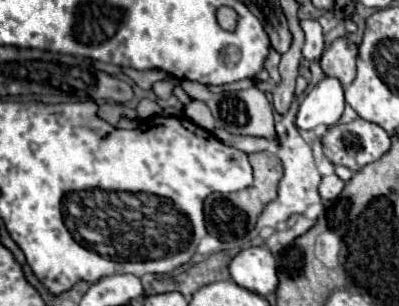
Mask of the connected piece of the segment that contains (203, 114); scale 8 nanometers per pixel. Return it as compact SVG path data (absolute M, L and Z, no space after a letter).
M193 100L191 104L185 106L185 116L195 122L199 128L207 130L207 132L213 132L215 130L215 122L213 122L213 116L211 116L211 110L207 108L205 102L199 102L199 100Z

